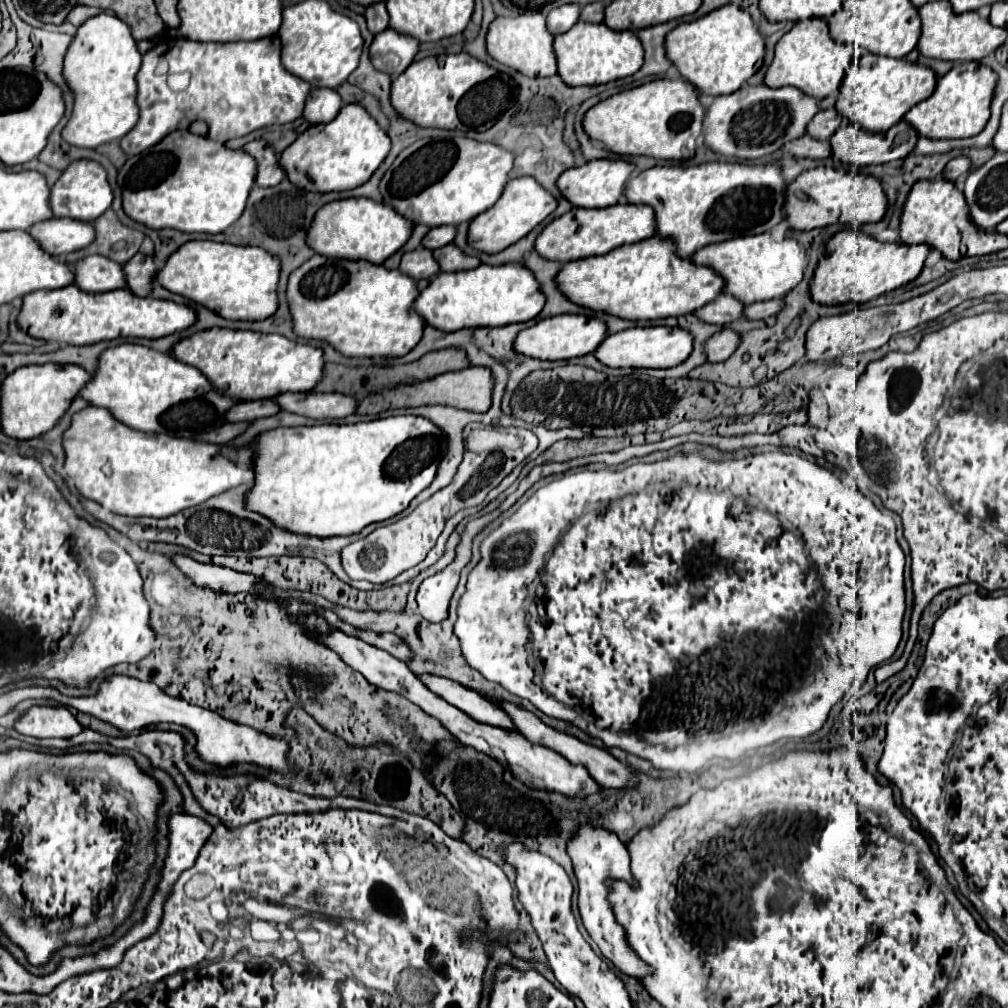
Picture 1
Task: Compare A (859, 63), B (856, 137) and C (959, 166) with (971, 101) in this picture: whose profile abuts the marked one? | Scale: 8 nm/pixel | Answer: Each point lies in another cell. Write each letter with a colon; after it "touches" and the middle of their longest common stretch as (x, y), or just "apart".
A: touches (923, 100)
B: touches (911, 125)
C: apart

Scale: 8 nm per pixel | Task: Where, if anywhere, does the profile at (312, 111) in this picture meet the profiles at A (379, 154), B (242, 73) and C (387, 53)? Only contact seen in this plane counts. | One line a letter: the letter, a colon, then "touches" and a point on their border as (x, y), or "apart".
A: touches (328, 121)
B: touches (304, 102)
C: apart

